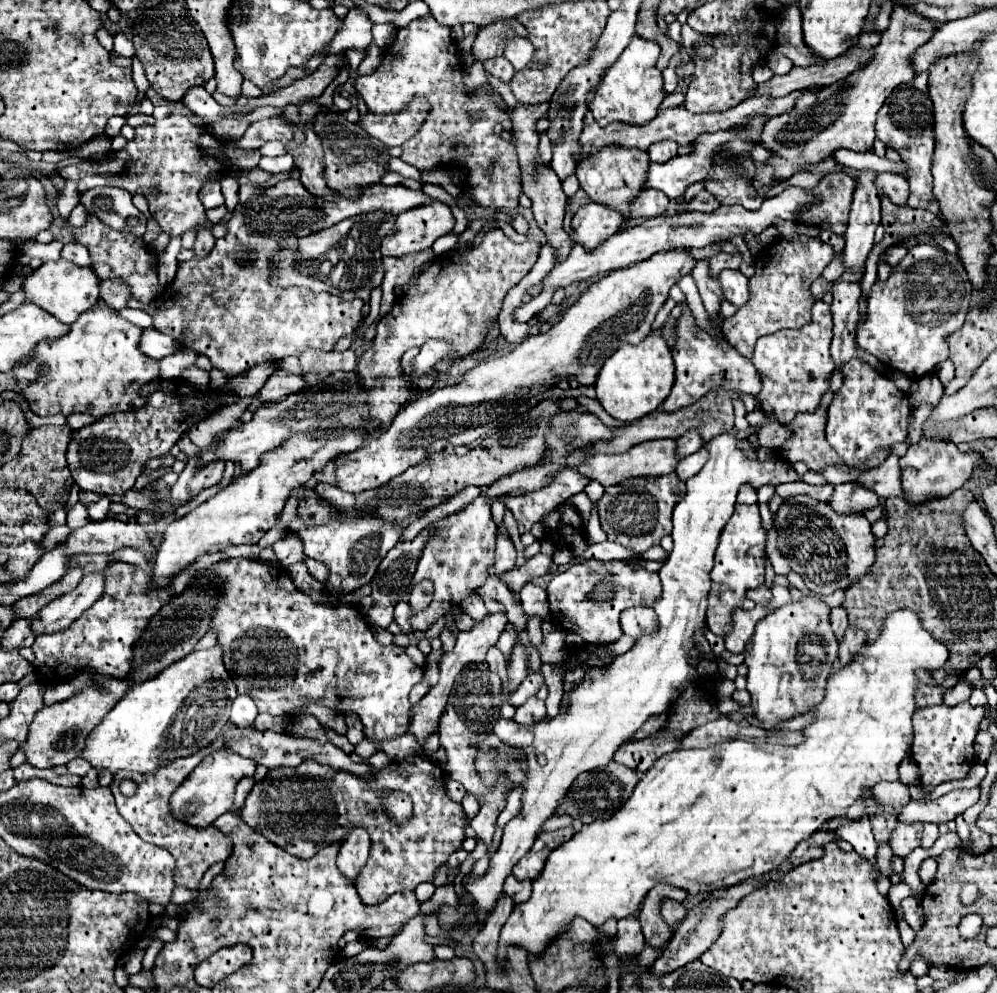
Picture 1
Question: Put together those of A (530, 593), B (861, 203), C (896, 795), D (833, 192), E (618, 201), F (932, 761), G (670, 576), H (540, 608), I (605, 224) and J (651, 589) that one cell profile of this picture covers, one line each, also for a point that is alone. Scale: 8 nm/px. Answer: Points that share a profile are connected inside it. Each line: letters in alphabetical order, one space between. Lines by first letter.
A H
B
C
D
E
F
G
I
J

